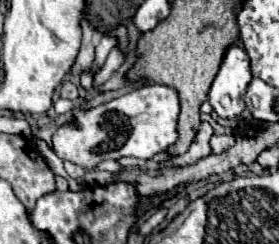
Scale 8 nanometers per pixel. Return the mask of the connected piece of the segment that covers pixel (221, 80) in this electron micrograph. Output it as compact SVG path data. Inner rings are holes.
M232 44L224 52L220 70L208 92L208 102L212 104L214 112L220 118L232 120L242 114L242 110L246 108L242 96L244 96L250 80L252 80L250 58L246 56L246 52L240 46Z

